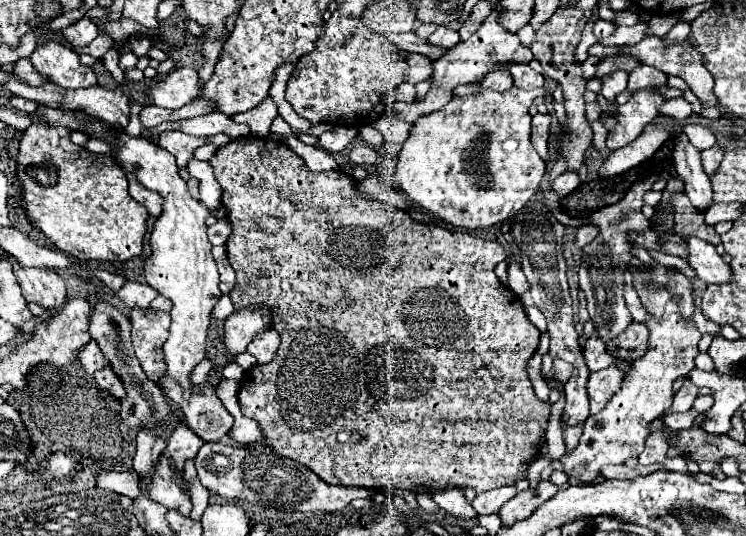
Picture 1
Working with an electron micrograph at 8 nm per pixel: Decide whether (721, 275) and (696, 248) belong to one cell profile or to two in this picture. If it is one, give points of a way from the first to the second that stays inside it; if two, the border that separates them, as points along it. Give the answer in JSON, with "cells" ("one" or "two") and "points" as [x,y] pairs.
{"cells":"one","points":[[711,259]]}

